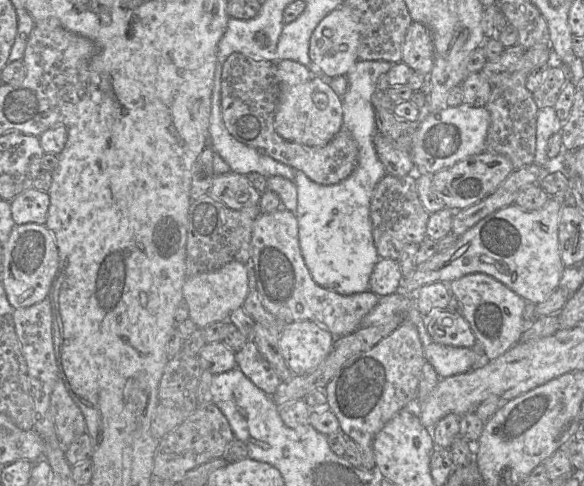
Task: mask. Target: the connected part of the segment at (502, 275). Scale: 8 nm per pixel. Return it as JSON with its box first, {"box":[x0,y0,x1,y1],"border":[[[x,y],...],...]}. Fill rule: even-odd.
{"box":[396,197,565,304],"border":[[[550,197],[546,204],[534,211],[526,211],[516,204],[505,206],[486,216],[472,228],[461,235],[454,246],[437,252],[429,260],[416,266],[411,276],[402,276],[396,293],[413,295],[427,284],[453,281],[471,273],[485,273],[500,281],[526,302],[538,304],[545,301],[558,287],[565,266],[562,263],[558,242],[558,223],[561,209],[564,206],[562,197]]]}

